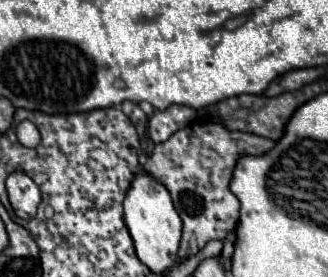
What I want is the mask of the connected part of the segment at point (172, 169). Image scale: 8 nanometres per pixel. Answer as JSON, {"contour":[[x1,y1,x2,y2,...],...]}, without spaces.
{"contour":[[194,121,186,129,176,131,168,141,154,147,154,153,146,161,144,169,166,185,184,223,178,249,180,259,194,257,210,239,224,241,226,235,238,225,240,201,230,191,234,167,240,157,264,155,264,151,272,151,272,147,274,141,270,139,240,131,228,131,222,125,210,121]]}

